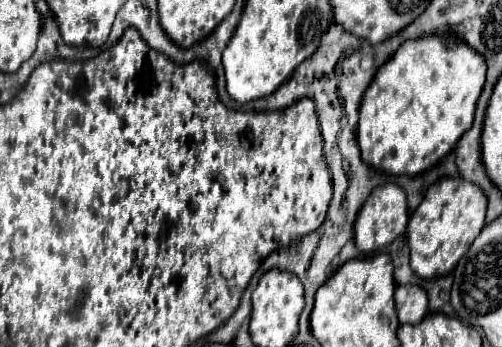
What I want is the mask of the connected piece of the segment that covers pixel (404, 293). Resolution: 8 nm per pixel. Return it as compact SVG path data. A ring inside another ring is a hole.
M406 284L396 288L396 308L398 308L398 318L400 324L418 324L426 314L428 314L428 294L424 288Z

